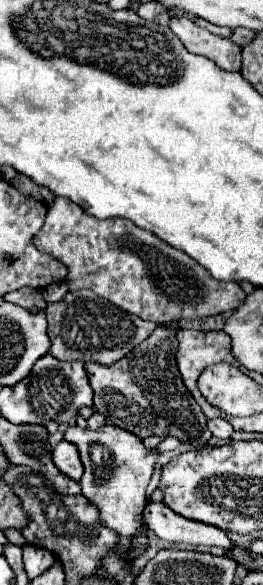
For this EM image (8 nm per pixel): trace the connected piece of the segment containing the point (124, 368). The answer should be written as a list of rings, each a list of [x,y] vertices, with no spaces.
[[[157,326],[155,332],[141,342],[129,356],[121,358],[117,364],[85,364],[89,382],[93,386],[95,410],[107,418],[107,424],[119,426],[139,438],[149,436],[173,436],[183,444],[205,446],[211,438],[207,430],[207,418],[189,396],[181,376],[177,372],[175,352],[177,352],[177,328]]]

